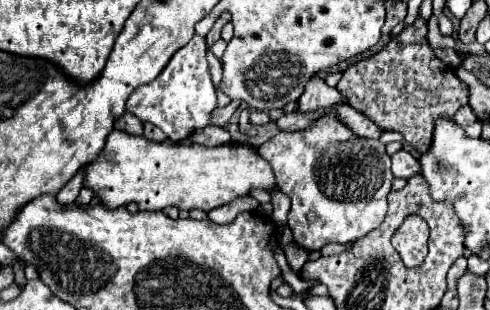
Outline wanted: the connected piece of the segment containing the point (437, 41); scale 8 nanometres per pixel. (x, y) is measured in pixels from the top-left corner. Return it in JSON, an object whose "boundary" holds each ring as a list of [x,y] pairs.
{"boundary":[[[432,16],[430,22],[428,22],[428,44],[430,44],[432,50],[436,50],[436,48],[456,48],[454,38],[448,38],[438,30],[438,18],[436,16]]]}

